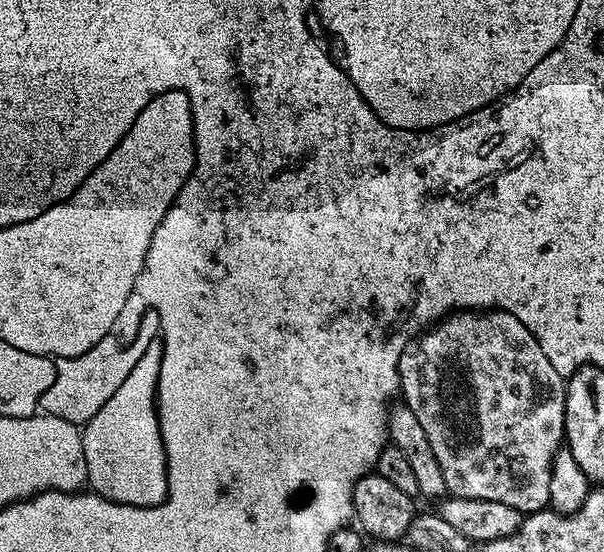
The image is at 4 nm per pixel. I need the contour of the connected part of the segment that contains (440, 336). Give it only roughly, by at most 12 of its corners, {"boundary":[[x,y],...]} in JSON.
{"boundary":[[497,309],[400,357],[451,496],[549,508],[566,379]]}

